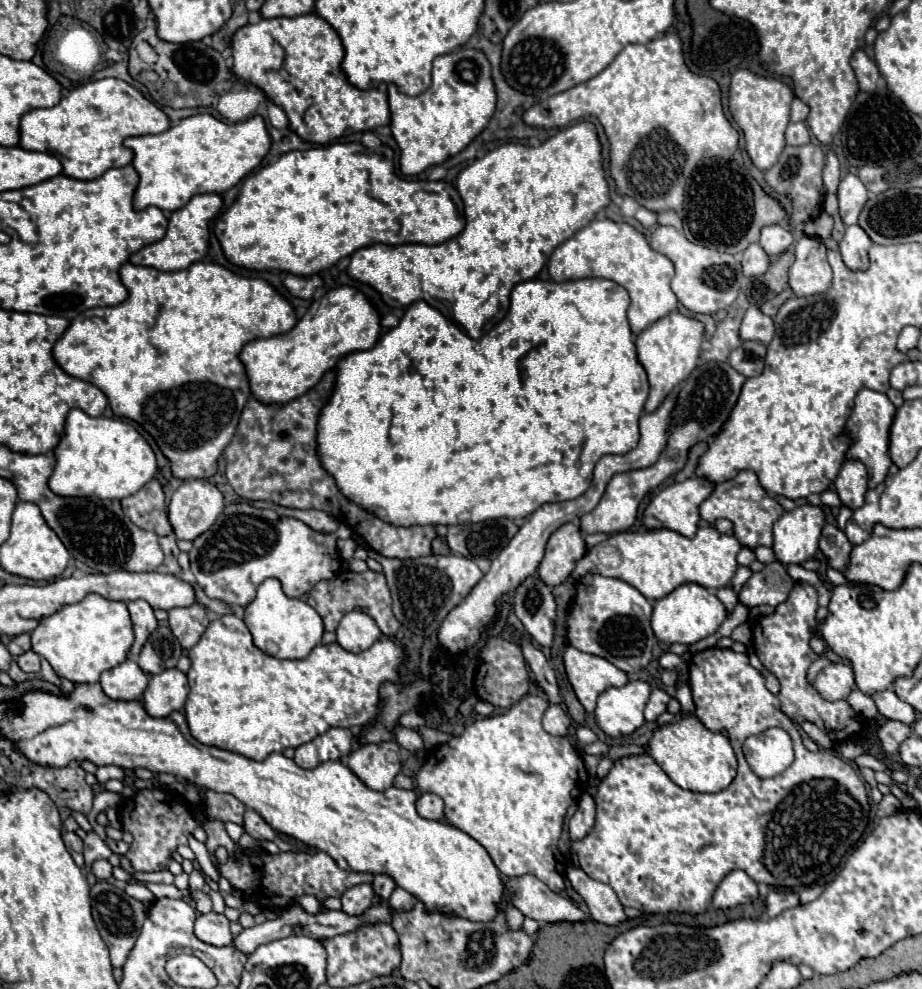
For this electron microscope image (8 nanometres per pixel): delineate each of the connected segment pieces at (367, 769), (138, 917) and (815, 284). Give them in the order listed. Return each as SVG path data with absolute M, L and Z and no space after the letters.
M388 741L380 744L362 744L362 746L358 746L356 750L352 750L350 756L348 756L348 768L350 768L368 788L378 790L378 792L382 792L382 790L386 790L388 786L392 786L394 776L400 772L400 747L388 745L386 742Z
M98 880L92 888L90 888L90 898L92 898L92 916L96 922L96 928L102 936L102 940L106 942L108 950L110 950L110 958L112 958L112 966L122 968L136 938L138 932L146 920L146 906L134 898L130 898L124 890L112 886L106 880Z
M802 236L796 242L794 264L790 268L790 288L796 296L812 296L826 292L832 282L832 268L826 260L826 246L820 238Z

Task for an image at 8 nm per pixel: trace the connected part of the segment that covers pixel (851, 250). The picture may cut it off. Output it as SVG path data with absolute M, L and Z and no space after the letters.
M848 226L844 240L840 242L840 254L848 268L864 270L868 266L868 248L872 246L870 236L858 226Z

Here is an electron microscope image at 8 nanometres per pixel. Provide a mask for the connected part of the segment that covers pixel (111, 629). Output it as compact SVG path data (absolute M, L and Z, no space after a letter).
M88 594L78 604L62 606L56 614L44 618L30 634L32 650L44 656L58 676L72 680L74 684L94 684L104 670L122 664L134 642L132 618L124 602L102 598L100 594Z

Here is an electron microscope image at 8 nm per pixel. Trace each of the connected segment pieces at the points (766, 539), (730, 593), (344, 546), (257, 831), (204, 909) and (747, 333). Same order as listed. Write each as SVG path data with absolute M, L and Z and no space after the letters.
M744 470L744 472L738 472L736 478L732 480L726 480L722 484L716 484L714 486L714 492L710 494L710 498L706 498L702 504L700 504L700 516L714 524L716 520L720 518L726 518L734 524L734 538L750 548L750 550L756 550L758 546L772 546L774 538L772 538L772 526L774 522L784 514L782 506L768 496L768 492L760 486L758 478L754 472L750 470Z
M720 588L720 590L716 590L716 596L720 598L720 602L726 606L726 610L728 612L732 612L732 608L734 608L734 604L738 602L738 596L734 594L734 590L732 588Z
M348 538L348 540L338 540L338 550L340 550L340 556L344 560L350 560L354 550L358 548L358 542L354 538Z
M246 808L246 812L244 812L244 824L242 826L244 826L244 832L256 840L262 840L262 838L272 840L274 838L274 830L250 808Z
M198 890L198 892L192 892L190 896L192 896L192 900L196 902L196 910L198 910L200 914L212 912L212 900L210 900L208 894L204 894L202 890Z
M750 306L742 320L742 326L740 326L740 338L770 344L772 334L774 334L774 320L766 314L762 314L762 310L758 306Z

